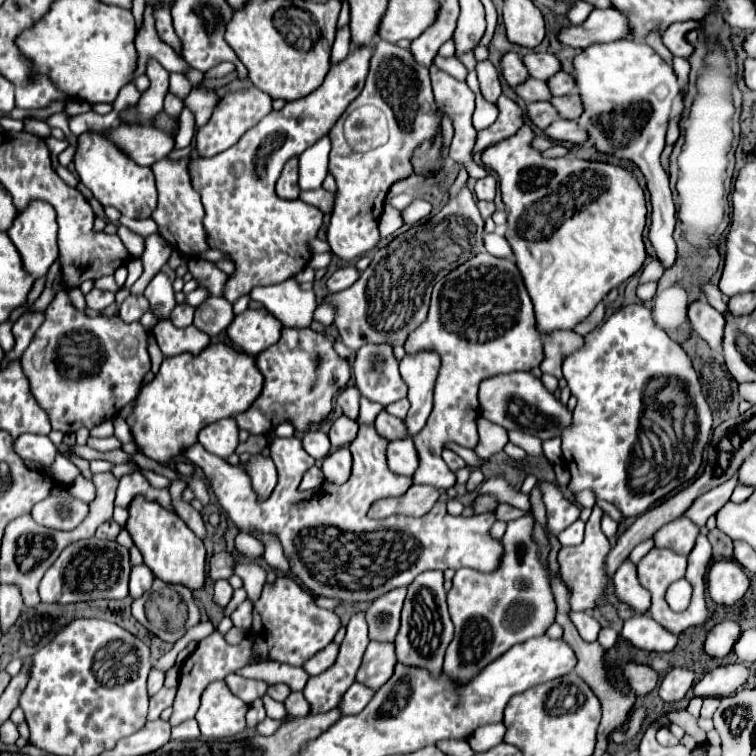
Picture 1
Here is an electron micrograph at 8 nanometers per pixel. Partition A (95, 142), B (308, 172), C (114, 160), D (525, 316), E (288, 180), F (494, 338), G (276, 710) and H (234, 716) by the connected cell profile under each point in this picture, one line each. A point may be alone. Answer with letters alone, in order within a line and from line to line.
A C
B
D F
E
G
H

